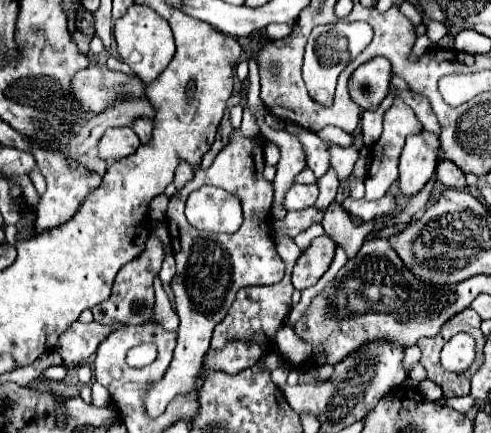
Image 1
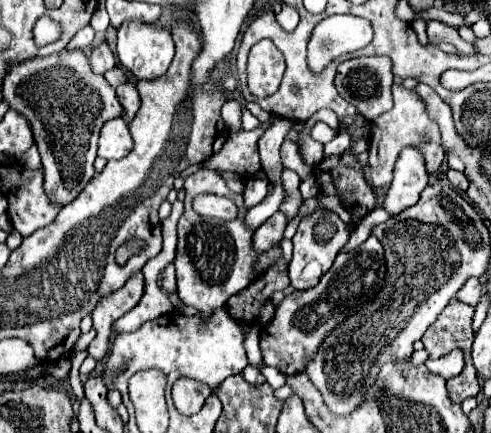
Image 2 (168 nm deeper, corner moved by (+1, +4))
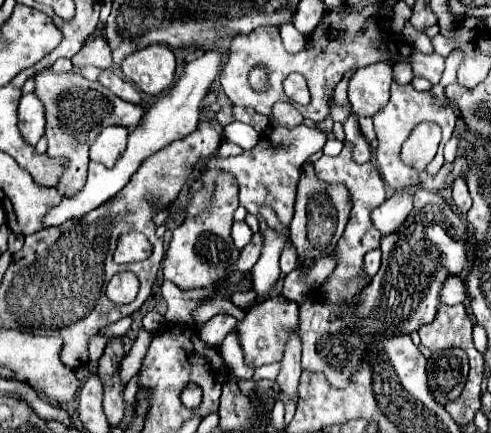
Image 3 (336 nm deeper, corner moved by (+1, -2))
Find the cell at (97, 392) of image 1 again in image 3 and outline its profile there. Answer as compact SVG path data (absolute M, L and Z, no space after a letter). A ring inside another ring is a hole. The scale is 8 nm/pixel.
M93 336L91 340L89 340L89 361L97 361L101 355L103 354L105 348L105 342L109 342L109 338L103 338L103 336Z

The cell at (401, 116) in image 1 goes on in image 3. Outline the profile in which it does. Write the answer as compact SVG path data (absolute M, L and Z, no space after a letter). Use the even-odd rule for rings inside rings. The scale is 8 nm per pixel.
M393 82L391 84L391 98L389 98L387 106L373 116L375 134L377 134L377 142L379 142L377 144L377 150L375 150L375 156L373 156L373 164L379 170L379 174L385 180L385 184L389 184L395 190L403 190L405 186L419 186L419 172L417 170L411 170L409 166L405 166L401 162L401 146L403 146L405 138L409 138L411 130L417 124L421 124L421 122L435 122L442 129L442 140L438 147L437 156L425 168L427 174L437 174L437 170L445 162L444 146L447 140L451 138L451 134L453 134L453 128L455 128L455 122L457 122L457 114L453 112L451 106L437 104L437 100L431 96L431 92L417 92L417 90L413 90L411 84L401 86L401 84Z

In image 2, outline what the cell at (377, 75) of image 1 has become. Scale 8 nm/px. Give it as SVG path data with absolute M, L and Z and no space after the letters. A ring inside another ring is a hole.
M387 56L347 60L337 68L337 76L335 76L335 86L339 94L347 102L351 102L357 108L357 112L367 120L373 120L391 108L391 84L393 84L391 60Z

